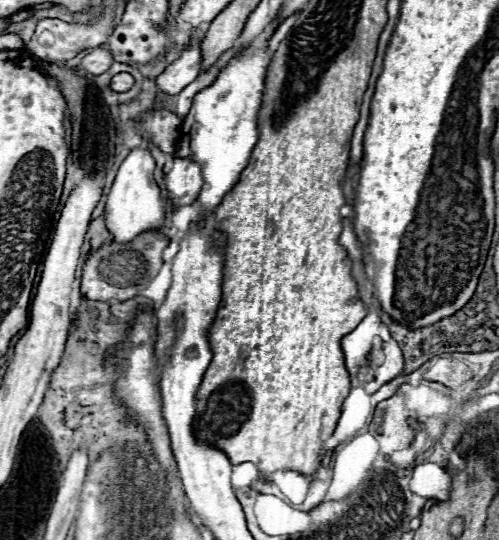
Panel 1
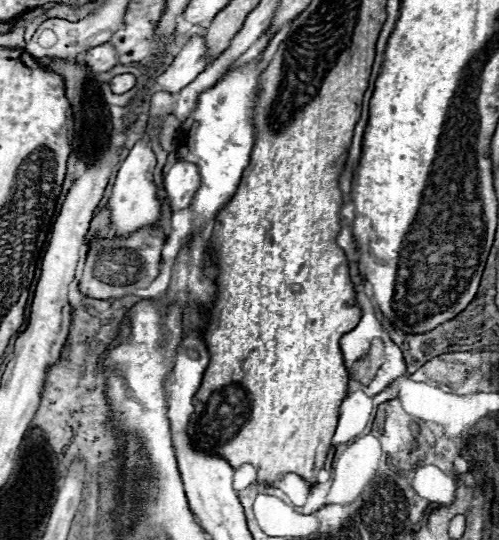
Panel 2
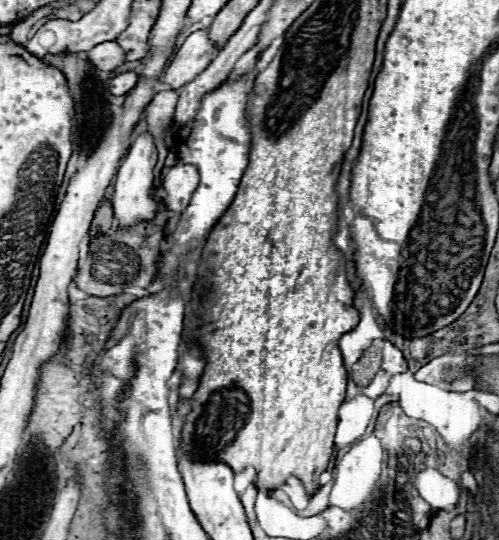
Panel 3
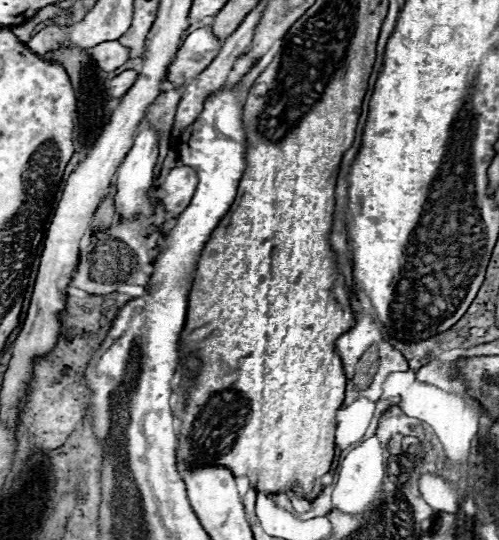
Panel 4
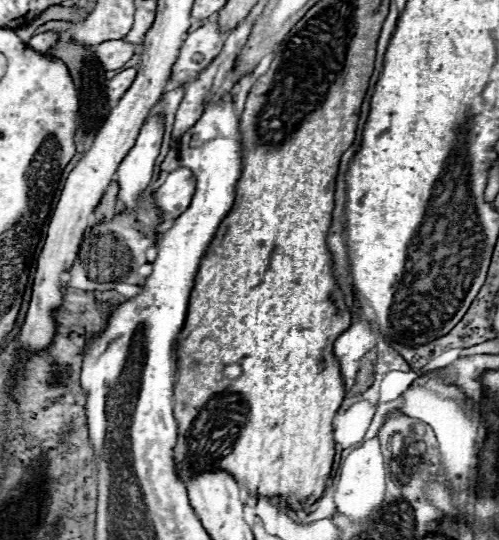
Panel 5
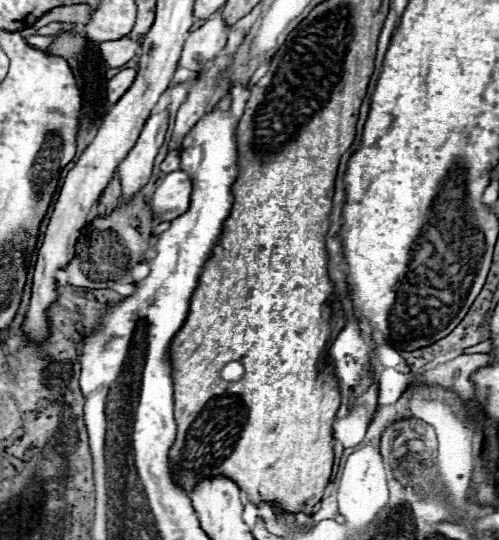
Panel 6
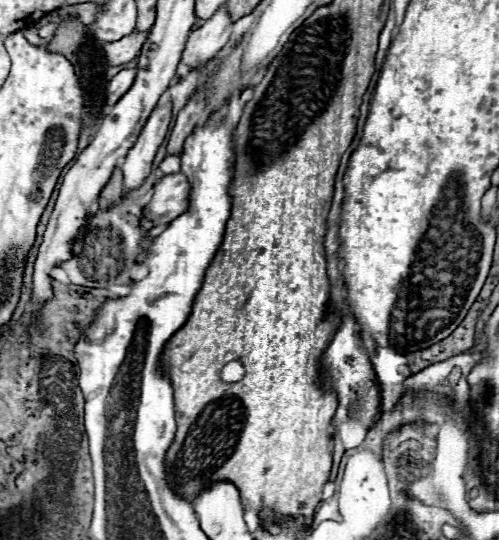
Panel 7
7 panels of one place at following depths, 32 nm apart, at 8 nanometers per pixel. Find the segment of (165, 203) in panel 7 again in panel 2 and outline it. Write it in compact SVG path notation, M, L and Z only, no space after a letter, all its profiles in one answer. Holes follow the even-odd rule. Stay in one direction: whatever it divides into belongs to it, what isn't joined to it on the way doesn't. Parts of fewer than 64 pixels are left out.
M176 160L172 170L164 176L164 188L168 192L166 200L170 202L172 210L182 210L190 206L200 184L202 180L200 180L198 166L186 160Z

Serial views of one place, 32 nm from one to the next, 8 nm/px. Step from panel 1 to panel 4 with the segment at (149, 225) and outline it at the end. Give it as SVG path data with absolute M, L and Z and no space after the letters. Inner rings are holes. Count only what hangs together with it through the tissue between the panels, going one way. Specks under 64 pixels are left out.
M148 126L144 128L136 140L134 146L130 148L130 152L126 154L124 162L120 164L118 172L116 172L116 194L114 194L114 206L116 206L116 214L120 220L132 220L134 216L152 216L154 212L154 204L148 198L148 190L152 186L154 180L154 164L158 158L158 136L156 132Z

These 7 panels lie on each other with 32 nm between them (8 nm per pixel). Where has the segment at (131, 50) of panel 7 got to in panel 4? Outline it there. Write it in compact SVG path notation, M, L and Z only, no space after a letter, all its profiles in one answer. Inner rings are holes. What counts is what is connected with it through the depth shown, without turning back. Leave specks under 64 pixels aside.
M112 40L112 42L102 42L102 44L94 46L90 56L98 64L100 70L112 72L128 60L128 52L130 52L128 48L122 48L122 44Z

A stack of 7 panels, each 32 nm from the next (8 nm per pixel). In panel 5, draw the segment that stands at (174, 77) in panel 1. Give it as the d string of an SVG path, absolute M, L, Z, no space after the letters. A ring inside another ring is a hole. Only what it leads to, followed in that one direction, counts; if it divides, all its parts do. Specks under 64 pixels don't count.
M216 14L210 18L212 22L204 24L202 28L188 34L184 46L180 48L180 56L172 66L172 78L184 70L190 78L198 76L222 50L226 36L218 32Z

